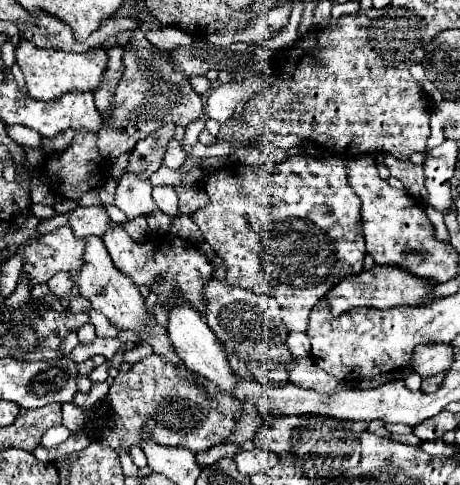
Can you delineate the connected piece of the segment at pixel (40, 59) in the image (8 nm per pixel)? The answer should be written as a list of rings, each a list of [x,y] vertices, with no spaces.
[[[22,40],[16,46],[16,60],[24,72],[28,94],[34,100],[54,100],[70,90],[94,92],[102,84],[102,76],[108,66],[108,54],[104,48],[92,48],[88,52],[64,52],[58,48],[38,48],[32,42]]]

